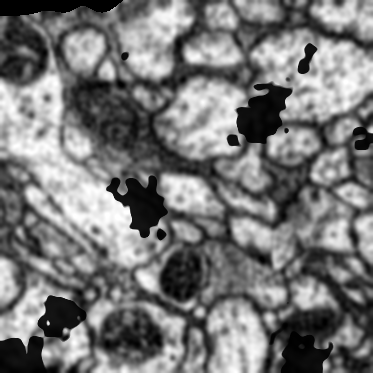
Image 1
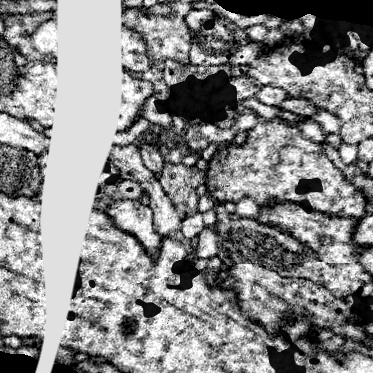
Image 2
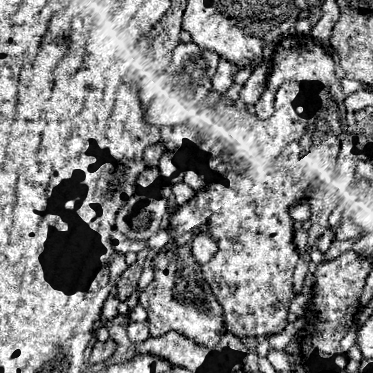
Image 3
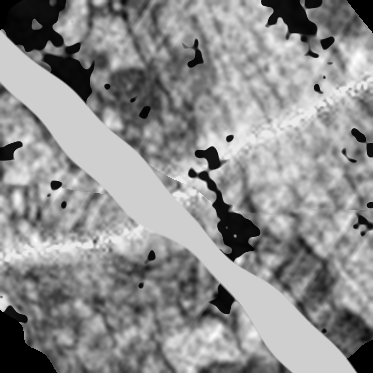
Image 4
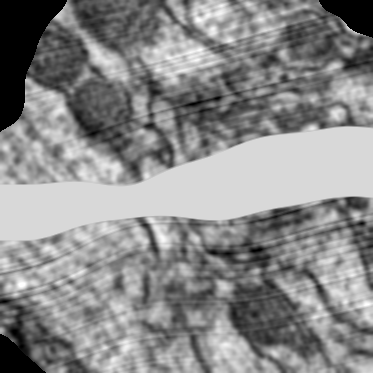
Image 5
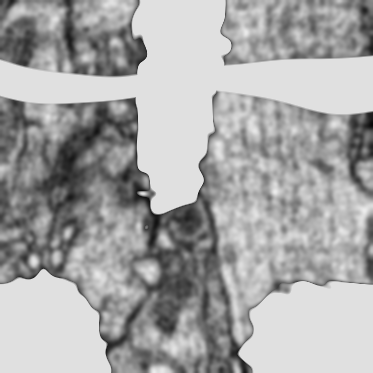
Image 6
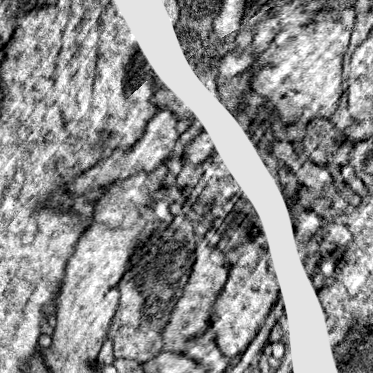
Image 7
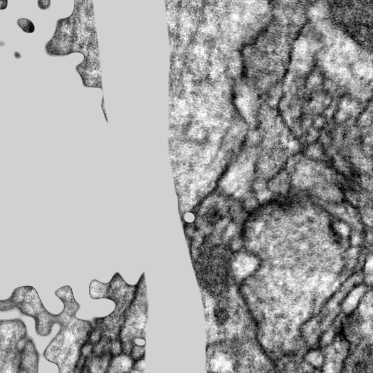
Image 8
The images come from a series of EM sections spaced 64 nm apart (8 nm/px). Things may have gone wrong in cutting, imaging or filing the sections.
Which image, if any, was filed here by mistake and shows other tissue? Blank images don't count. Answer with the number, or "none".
1

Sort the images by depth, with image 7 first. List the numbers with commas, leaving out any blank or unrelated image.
7, 5, 2, 4, 8, 6, 3

